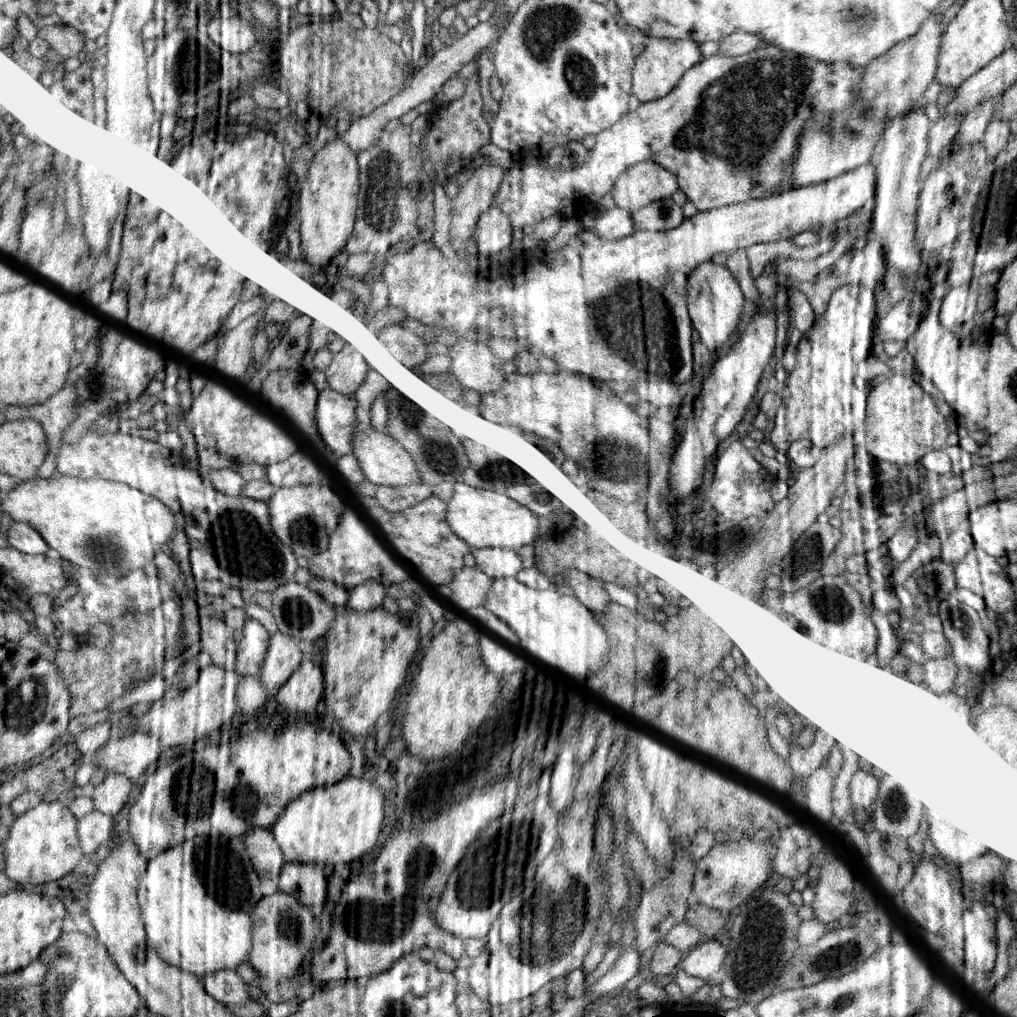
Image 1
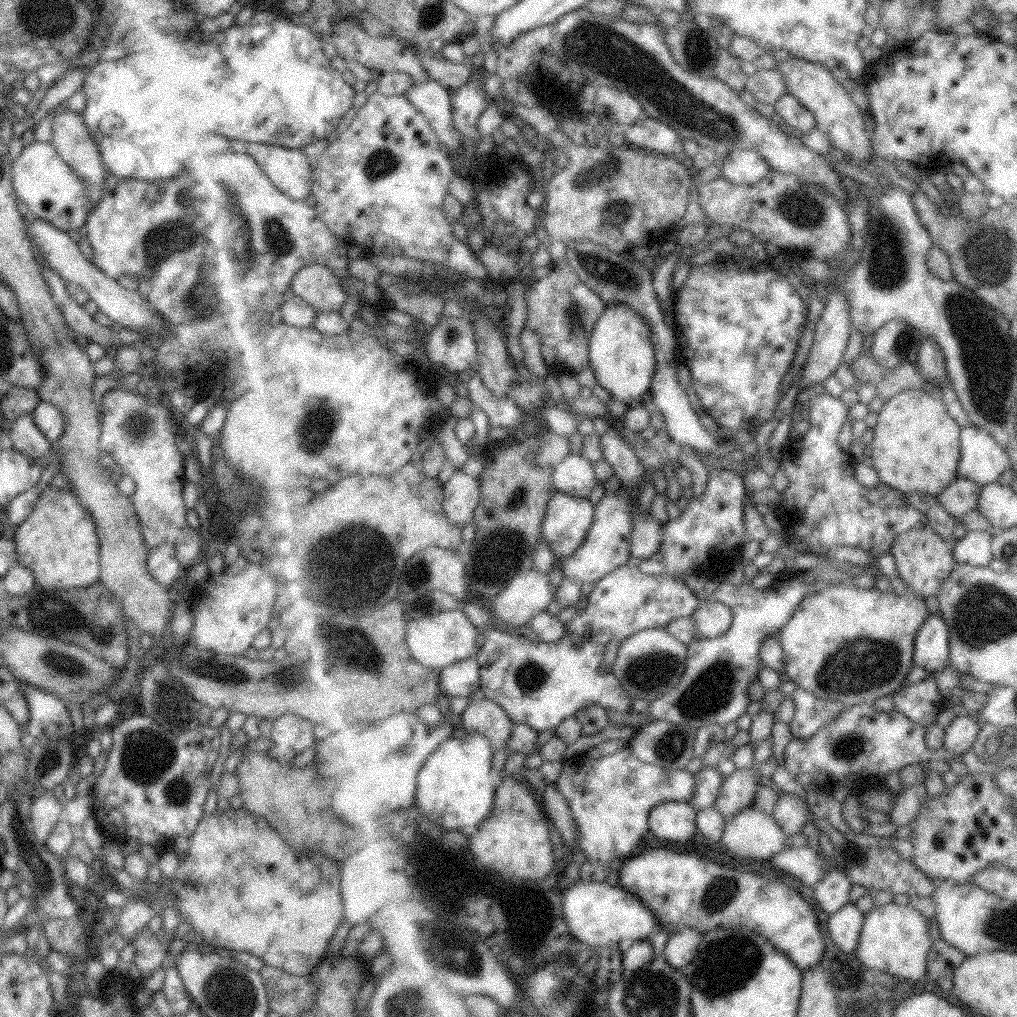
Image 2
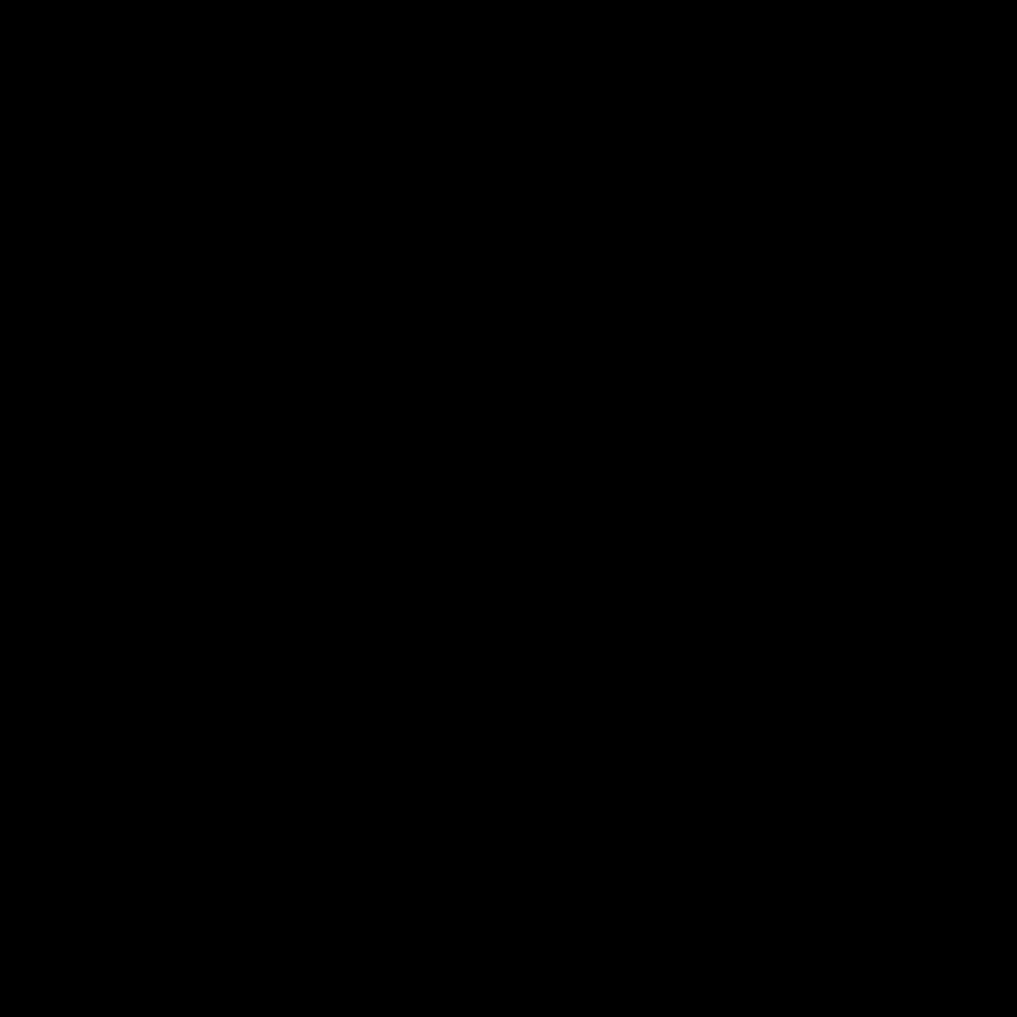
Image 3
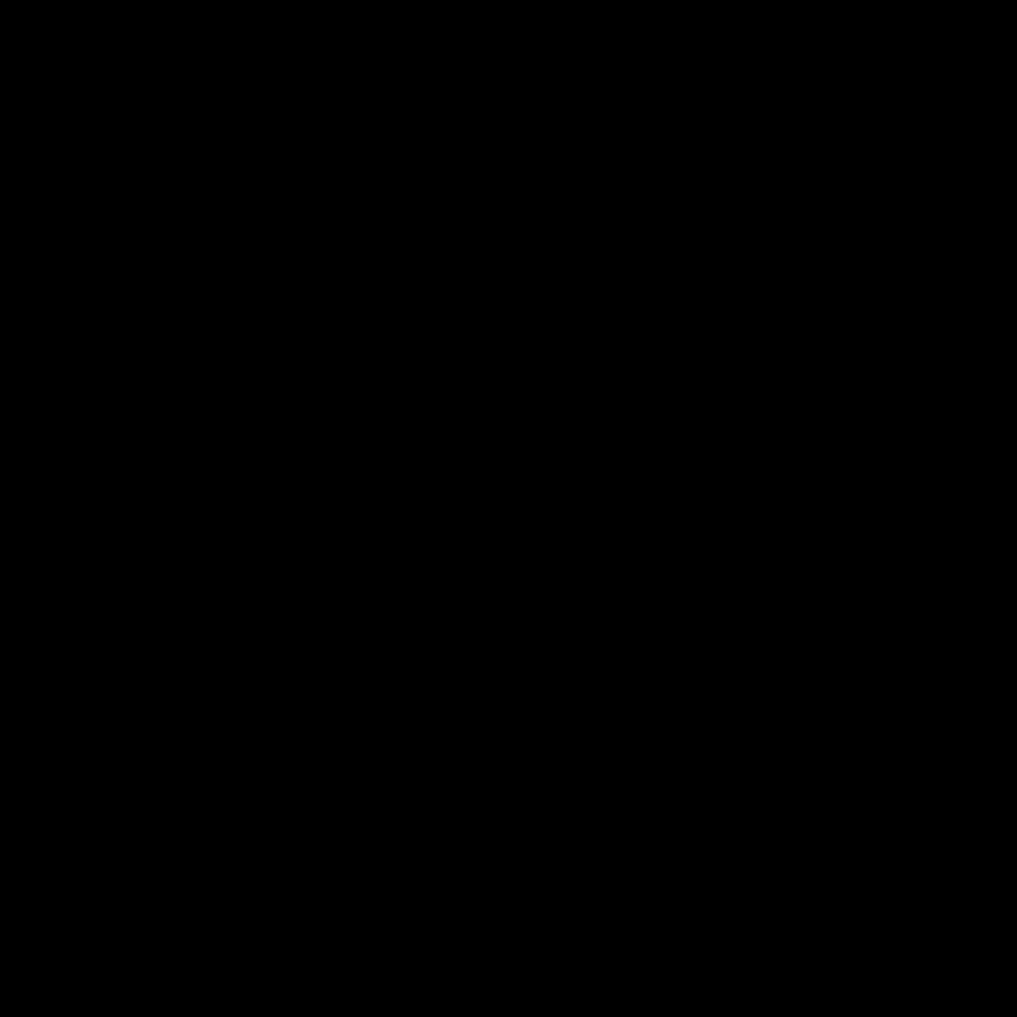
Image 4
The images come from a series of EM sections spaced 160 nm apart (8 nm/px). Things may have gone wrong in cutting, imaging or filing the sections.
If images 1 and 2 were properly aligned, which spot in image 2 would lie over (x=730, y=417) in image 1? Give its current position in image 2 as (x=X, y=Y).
(x=250, y=529)

